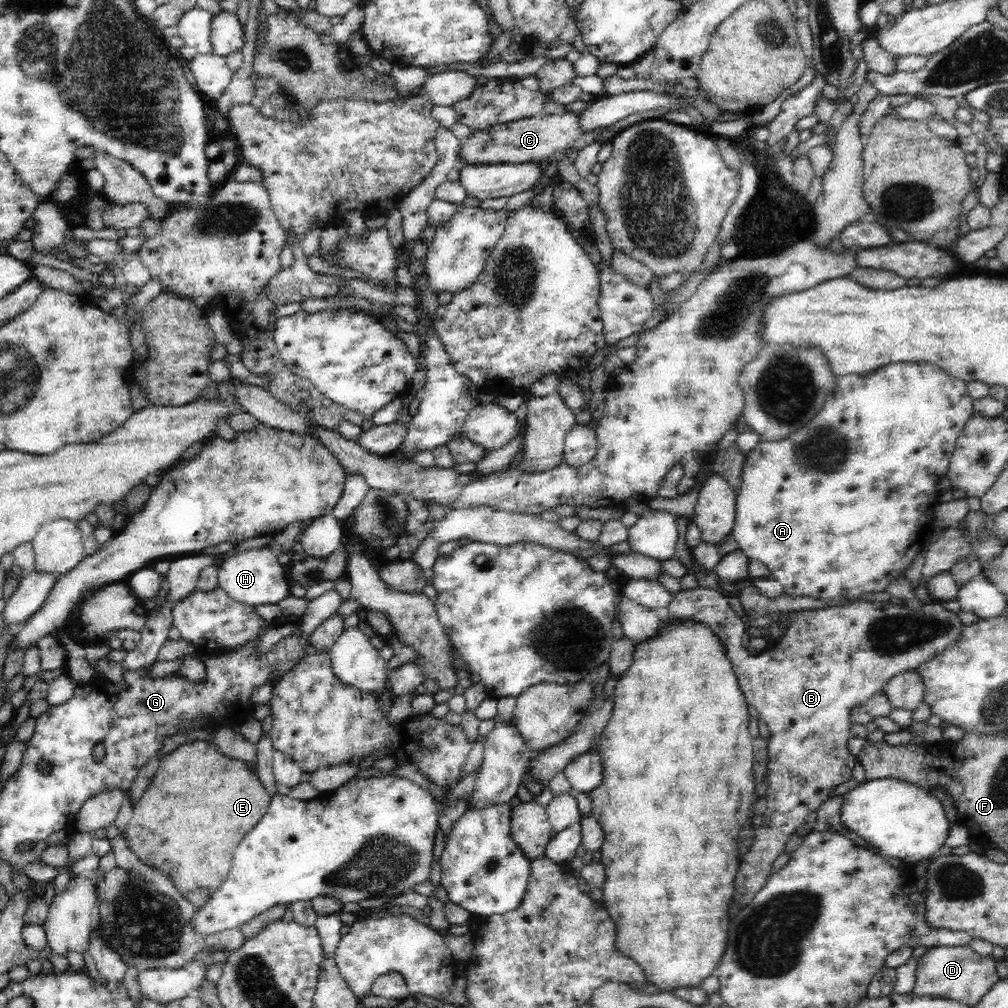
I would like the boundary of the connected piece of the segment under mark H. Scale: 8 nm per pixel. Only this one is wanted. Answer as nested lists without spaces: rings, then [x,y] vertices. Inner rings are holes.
[[[266,546],[246,549],[243,552],[238,552],[234,556],[227,556],[227,558],[221,562],[220,566],[218,566],[218,587],[226,591],[234,600],[242,604],[252,607],[260,606],[260,604],[264,604],[265,606],[268,604],[278,605],[278,602],[281,602],[283,598],[290,595],[289,590],[291,584],[287,577],[286,567],[277,566],[276,555],[277,553],[275,551],[272,551],[269,546]]]

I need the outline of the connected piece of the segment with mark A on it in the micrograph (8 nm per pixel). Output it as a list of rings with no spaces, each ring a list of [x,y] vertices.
[[[896,362],[866,375],[842,375],[836,378],[834,384],[836,388],[827,397],[824,408],[818,414],[814,414],[806,422],[806,426],[800,426],[786,438],[762,439],[758,442],[758,446],[748,452],[742,478],[739,479],[737,515],[731,532],[738,543],[738,549],[748,558],[763,562],[770,570],[770,576],[782,584],[786,594],[794,598],[856,599],[868,592],[885,591],[892,580],[904,575],[914,557],[927,547],[927,540],[934,532],[933,512],[938,504],[934,482],[940,476],[947,475],[958,434],[966,424],[966,420],[975,412],[973,399],[967,390],[967,382],[927,363],[920,365],[912,362]]]

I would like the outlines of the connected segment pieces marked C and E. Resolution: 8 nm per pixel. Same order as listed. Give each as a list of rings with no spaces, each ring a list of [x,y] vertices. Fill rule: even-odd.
[[[565,111],[564,114],[539,115],[522,118],[512,122],[494,124],[487,130],[474,131],[466,140],[466,144],[459,147],[461,164],[506,164],[506,162],[537,162],[542,159],[560,160],[558,154],[566,152],[574,140],[582,136],[578,113]]]
[[[188,741],[186,744],[179,745],[160,761],[160,766],[158,770],[155,771],[154,778],[150,780],[146,792],[142,794],[142,798],[138,799],[138,803],[134,804],[134,814],[127,827],[127,846],[145,865],[152,867],[156,872],[167,875],[172,883],[176,882],[176,878],[178,878],[180,884],[174,884],[174,887],[178,889],[178,892],[180,892],[188,902],[192,903],[193,908],[197,911],[210,900],[215,890],[226,882],[228,872],[230,872],[230,868],[232,868],[233,856],[236,848],[238,848],[238,844],[242,842],[242,838],[245,838],[246,834],[249,834],[250,830],[253,830],[254,826],[264,817],[264,814],[268,811],[270,802],[270,795],[268,795],[254,771],[249,765],[246,765],[246,762],[222,754],[218,751],[218,747],[216,747],[214,743],[210,743],[210,741]]]

